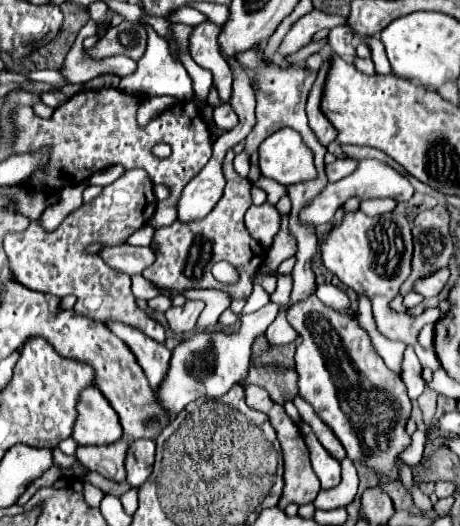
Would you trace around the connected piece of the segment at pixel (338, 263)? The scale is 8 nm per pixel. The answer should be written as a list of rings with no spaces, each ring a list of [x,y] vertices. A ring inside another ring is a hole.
[[[348,212],[344,214],[342,222],[334,228],[330,228],[324,238],[320,240],[320,250],[322,250],[322,262],[324,266],[340,278],[340,282],[348,288],[360,290],[372,300],[372,316],[376,322],[378,332],[388,338],[388,340],[402,340],[406,346],[412,346],[417,350],[419,360],[423,367],[437,370],[441,363],[434,352],[427,350],[418,344],[416,336],[418,330],[425,324],[440,318],[439,307],[435,310],[426,308],[425,311],[416,318],[410,318],[406,314],[396,314],[390,310],[390,300],[398,294],[402,282],[410,276],[410,262],[412,262],[412,234],[410,234],[410,224],[404,214],[388,212],[384,216],[366,216],[364,212]],[[378,226],[378,234],[376,234]],[[370,230],[374,232],[370,240]]]

